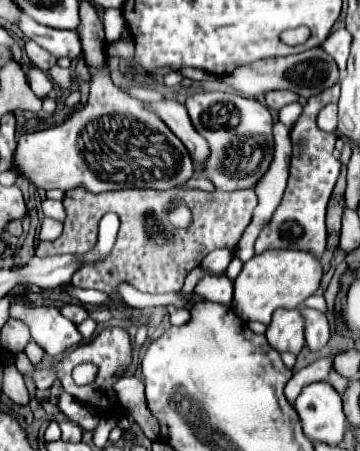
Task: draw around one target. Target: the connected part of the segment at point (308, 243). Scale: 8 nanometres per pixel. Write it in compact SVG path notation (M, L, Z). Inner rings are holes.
M340 84L324 90L318 96L308 98L308 104L304 106L300 118L292 126L290 138L292 138L292 162L290 162L290 178L284 192L284 200L280 202L278 210L274 212L270 224L260 232L256 240L256 254L262 254L272 248L298 248L314 252L316 258L320 258L326 250L326 206L332 194L332 188L336 184L336 178L340 174L340 162L334 158L334 132L320 130L317 125L318 112L330 104L336 102L340 96Z

